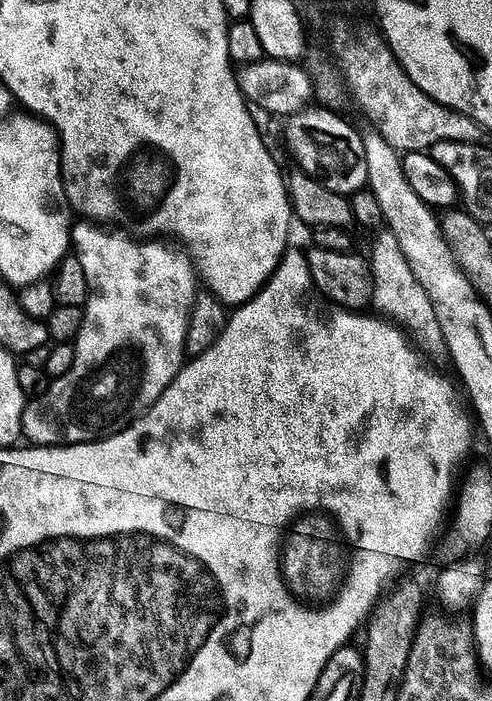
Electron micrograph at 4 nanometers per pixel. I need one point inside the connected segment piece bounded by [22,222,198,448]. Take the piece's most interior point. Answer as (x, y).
(133, 343)

